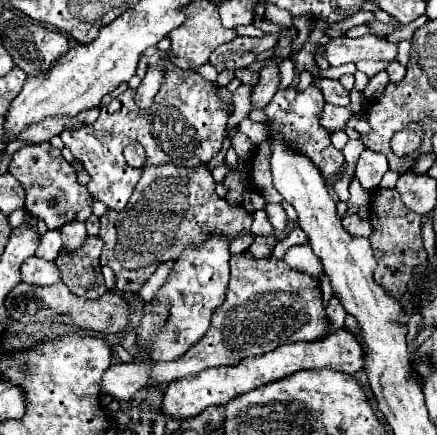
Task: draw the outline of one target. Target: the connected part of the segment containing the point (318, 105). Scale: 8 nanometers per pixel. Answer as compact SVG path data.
M288 86L274 94L272 102L264 108L264 112L268 114L270 136L274 136L274 130L286 130L286 138L290 138L290 146L294 146L294 150L302 150L306 156L310 156L310 160L320 168L324 178L336 180L344 170L344 156L340 150L336 150L332 146L330 134L326 130L322 130L322 126L318 122L318 112L322 110L322 106L324 106L324 96L320 94L318 88L308 86L306 90L296 90L294 86Z

